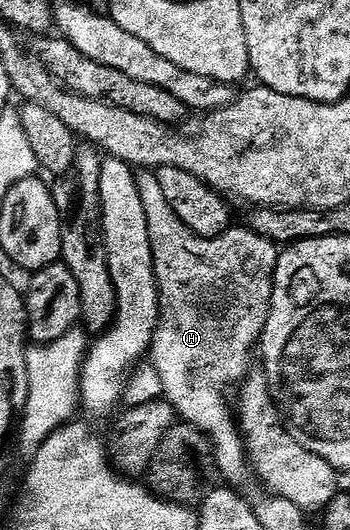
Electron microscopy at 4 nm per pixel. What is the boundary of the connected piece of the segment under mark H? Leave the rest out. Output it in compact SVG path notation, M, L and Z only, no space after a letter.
M148 168L136 171L139 200L143 200L143 213L147 216L147 230L151 240L153 271L157 281L157 295L161 301L161 315L153 344L148 357L153 358L153 370L161 385L164 401L170 402L180 421L199 428L213 446L217 461L217 472L232 487L242 488L255 475L249 465L249 455L245 452L245 440L235 417L235 410L229 407L229 393L234 393L250 373L249 361L255 358L255 351L261 341L261 334L267 324L273 295L273 273L277 267L278 247L270 240L259 236L253 230L230 228L220 238L201 238L193 234L175 216L175 208L167 204L163 197L163 187L156 173Z

